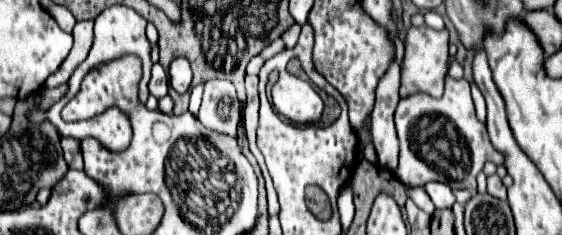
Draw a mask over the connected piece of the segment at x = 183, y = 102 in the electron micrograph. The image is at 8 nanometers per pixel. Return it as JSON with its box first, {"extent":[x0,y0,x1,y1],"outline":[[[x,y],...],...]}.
{"extent":[168,86,190,115],"outline":[[[169,86],[168,95],[174,100],[174,115],[181,115],[188,110],[190,93],[180,95]]]}

